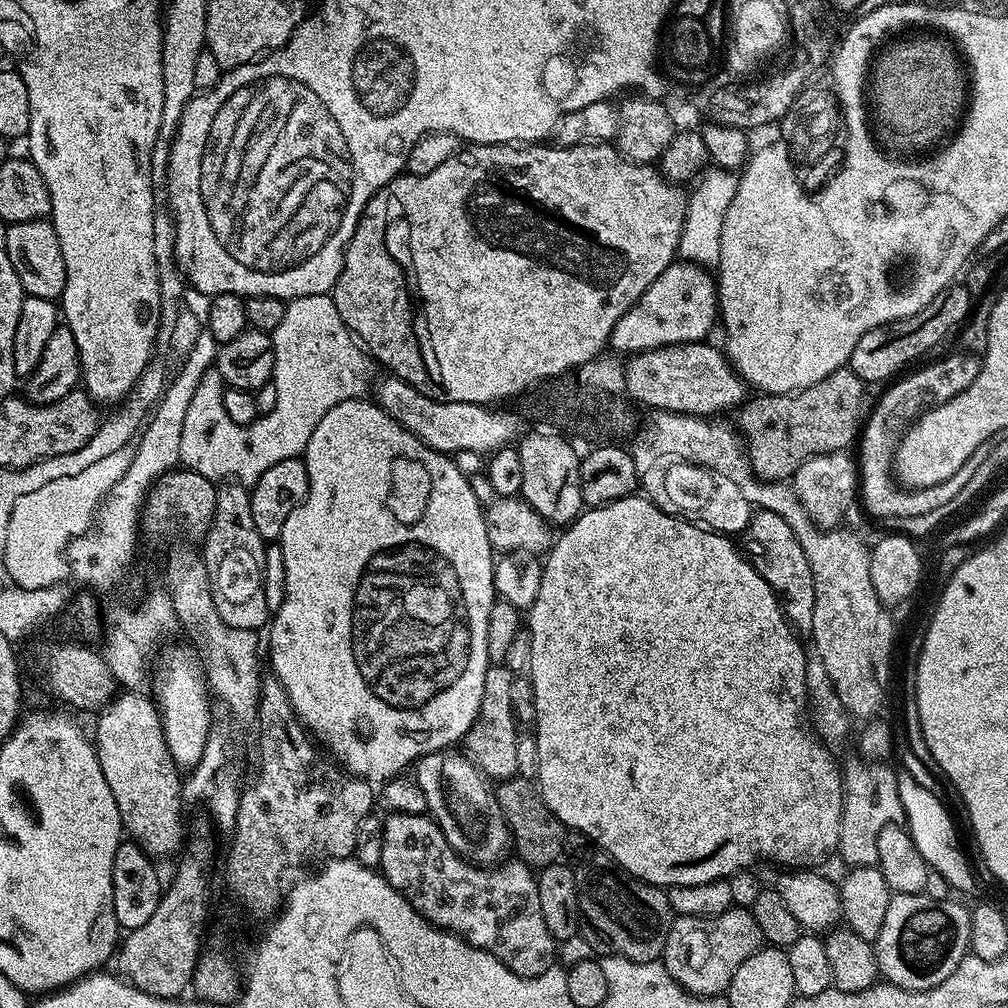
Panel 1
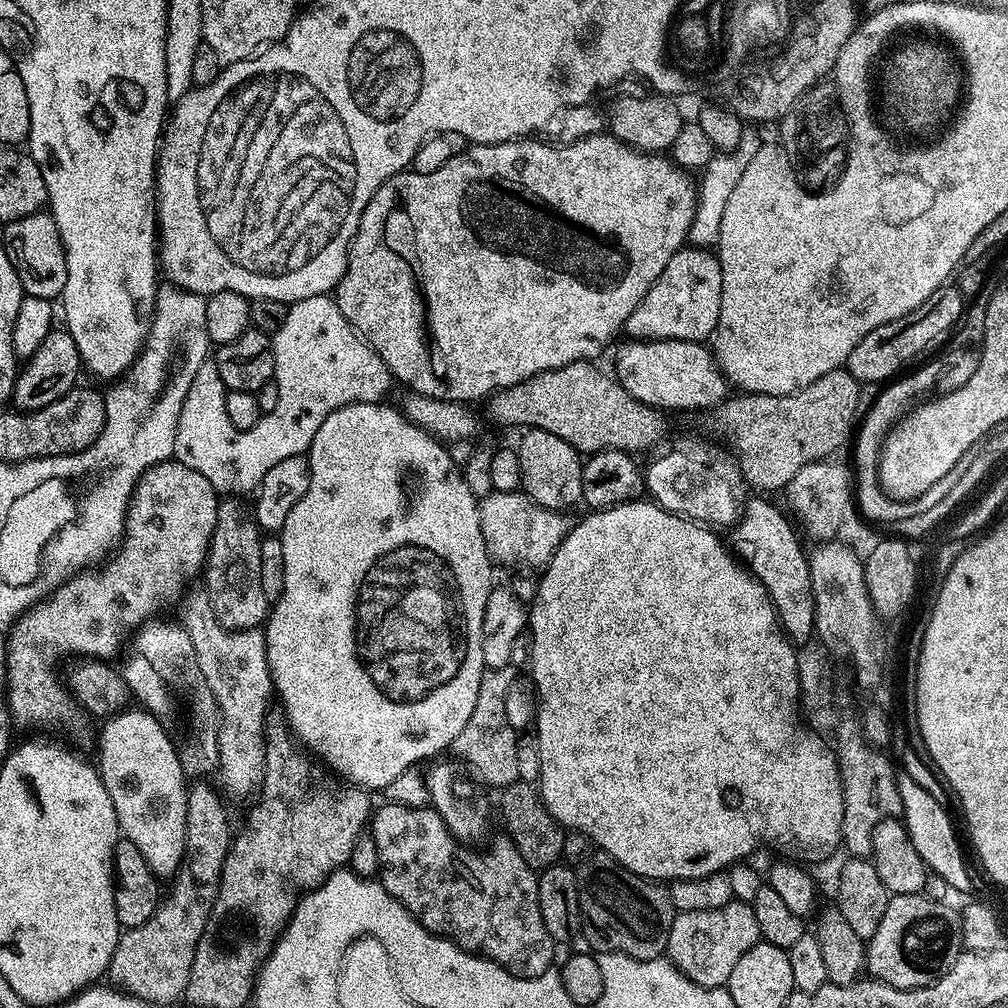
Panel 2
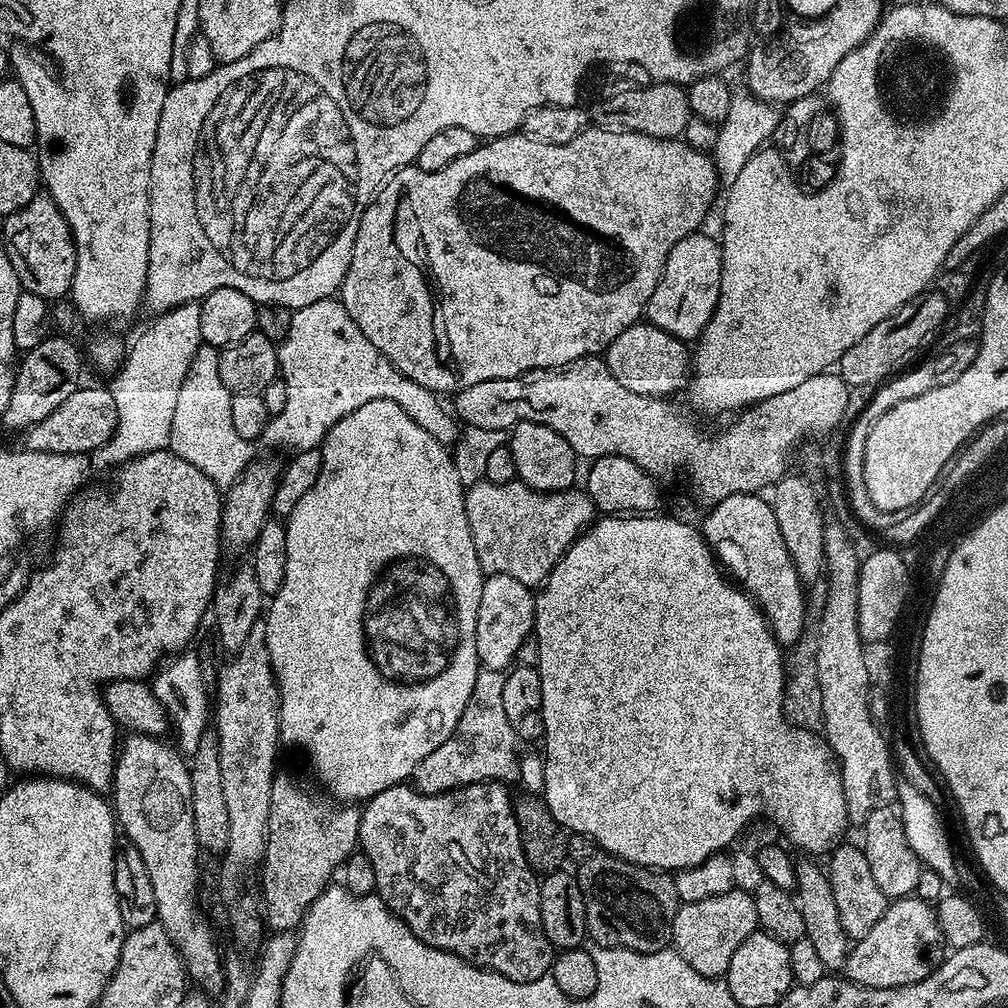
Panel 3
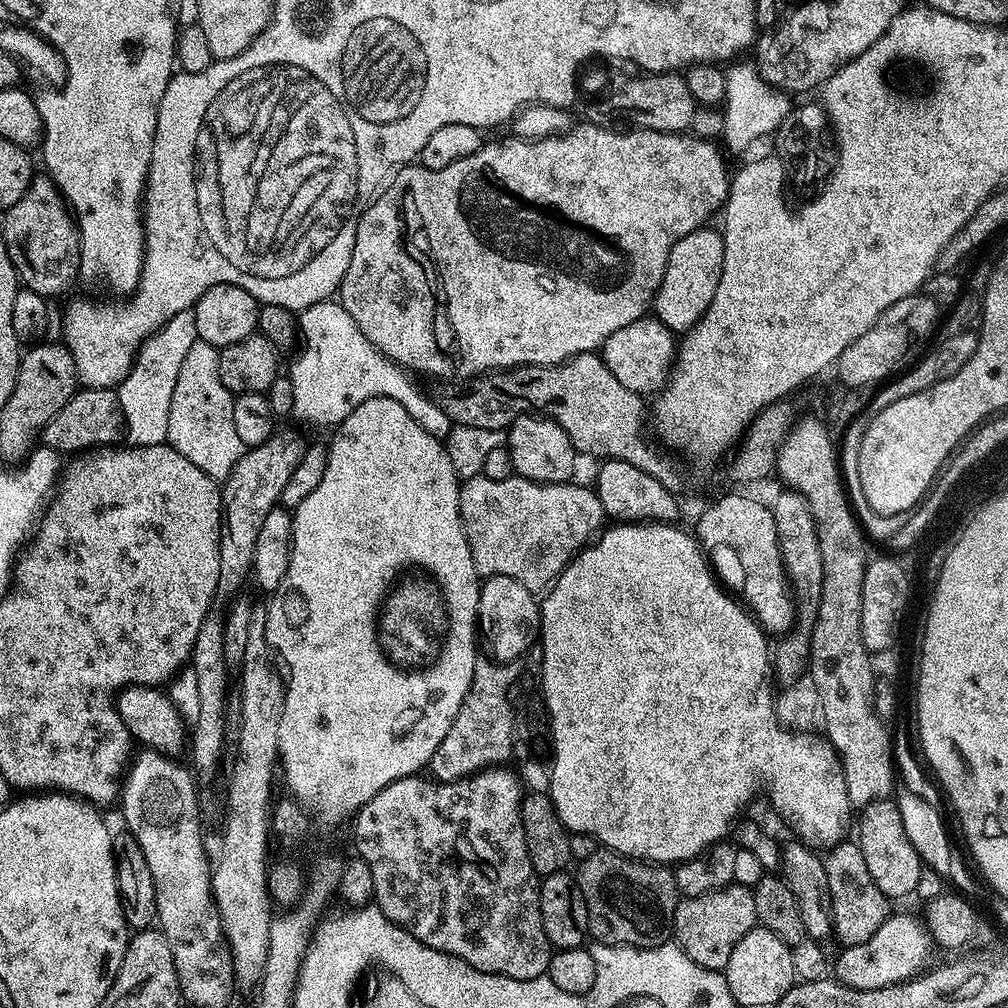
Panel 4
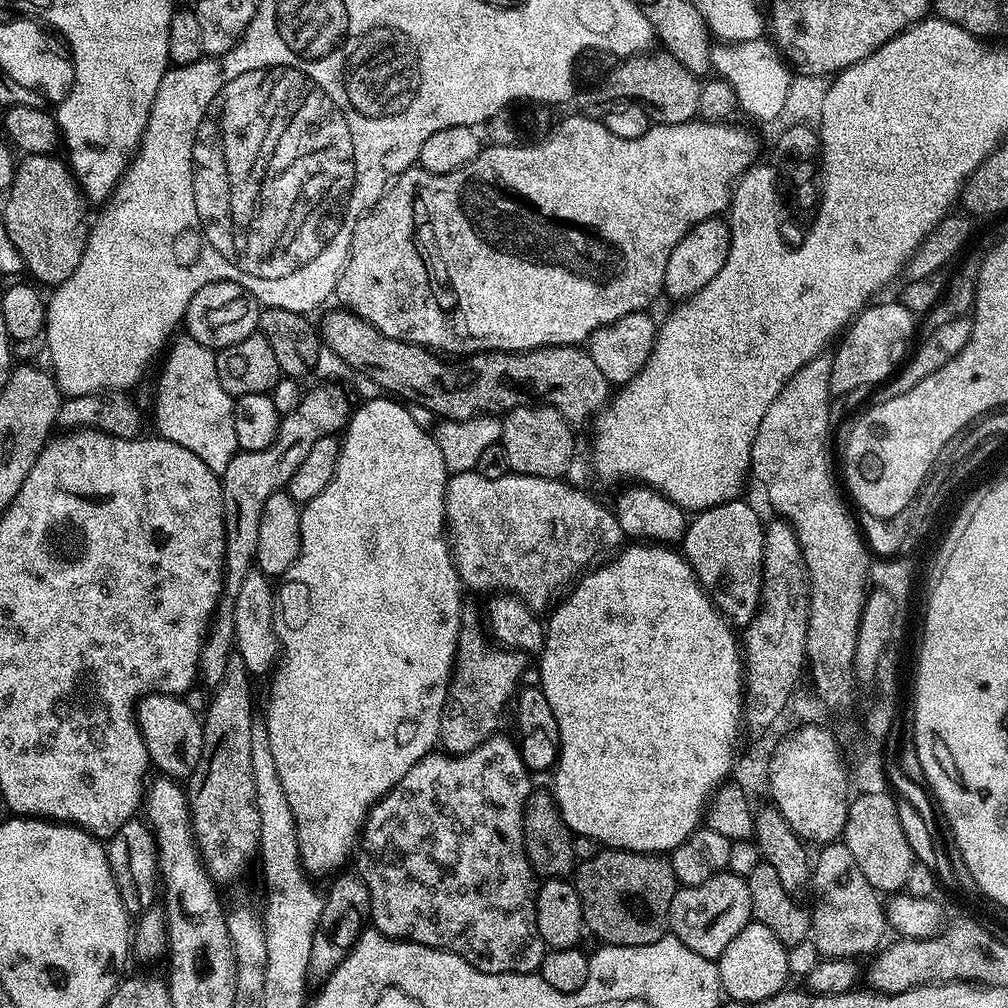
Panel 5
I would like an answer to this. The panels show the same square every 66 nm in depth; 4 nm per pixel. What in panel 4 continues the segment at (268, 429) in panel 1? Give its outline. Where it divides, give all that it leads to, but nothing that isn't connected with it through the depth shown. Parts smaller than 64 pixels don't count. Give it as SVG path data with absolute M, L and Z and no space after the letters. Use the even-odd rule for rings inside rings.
M329 298L303 309L298 316L298 332L302 337L300 357L292 364L290 375L294 386L293 413L312 424L339 426L362 402L370 398L394 398L434 438L443 441L453 422L431 399L428 400L408 380L401 365L377 350L358 330L354 318L335 299ZM199 338L194 346L190 346L190 350L186 350L170 398L167 443L178 450L182 458L190 458L198 470L210 474L212 480L223 482L246 449L234 430L234 394L226 390L226 386L222 386L222 378L218 378L219 357L219 351L214 345Z

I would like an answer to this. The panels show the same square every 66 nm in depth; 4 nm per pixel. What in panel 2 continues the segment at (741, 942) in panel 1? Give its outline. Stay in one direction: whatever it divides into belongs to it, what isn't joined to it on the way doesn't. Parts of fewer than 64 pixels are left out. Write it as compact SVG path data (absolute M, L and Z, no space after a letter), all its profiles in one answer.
M733 899L716 910L690 910L677 912L668 935L667 959L679 972L703 988L723 988L738 958L746 954L762 937L758 930L758 918L754 918L751 903Z

